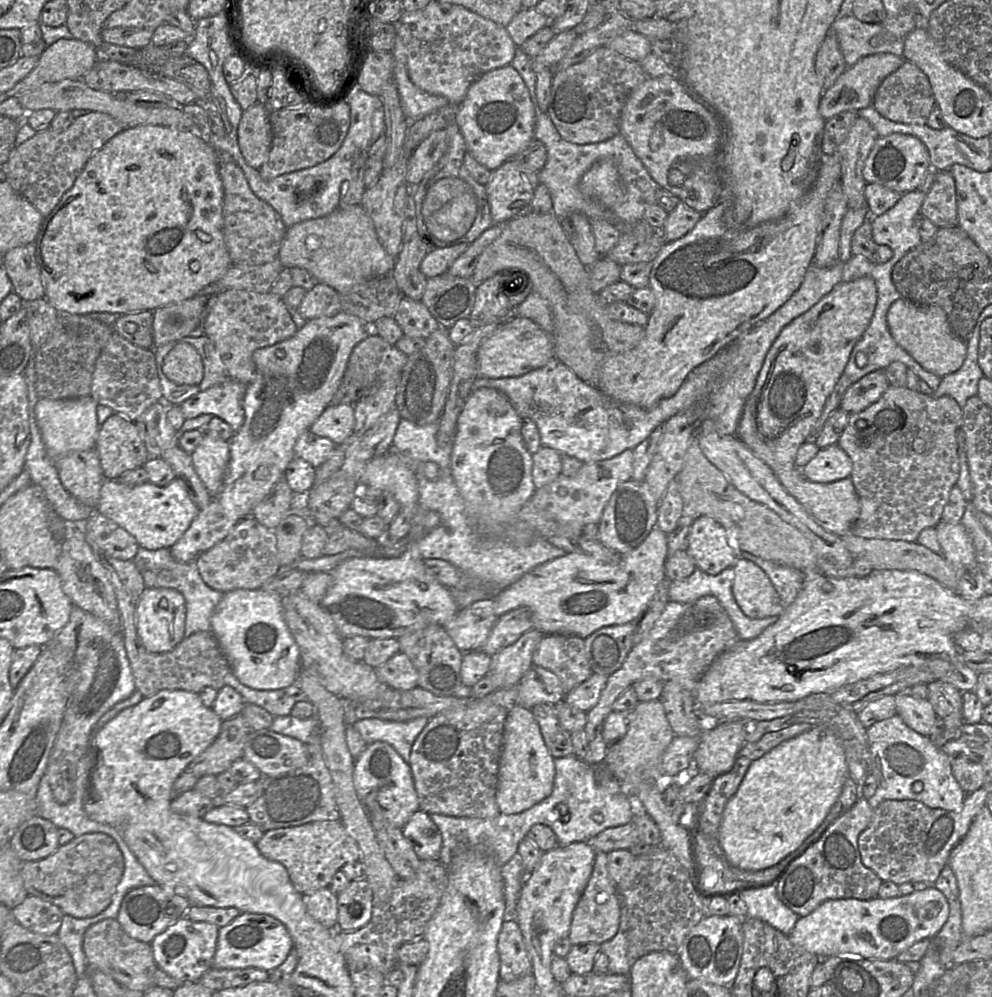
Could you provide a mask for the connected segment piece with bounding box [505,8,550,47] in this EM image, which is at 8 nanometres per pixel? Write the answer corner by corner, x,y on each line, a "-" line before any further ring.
535,8
522,9
505,27
513,43
520,47
529,37
548,26
550,19

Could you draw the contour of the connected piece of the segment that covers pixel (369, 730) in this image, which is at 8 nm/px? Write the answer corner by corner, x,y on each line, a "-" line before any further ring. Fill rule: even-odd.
426,716
404,722
364,718
352,725
367,745
378,741
386,742
398,752
406,763
409,763
413,744
429,720
430,718

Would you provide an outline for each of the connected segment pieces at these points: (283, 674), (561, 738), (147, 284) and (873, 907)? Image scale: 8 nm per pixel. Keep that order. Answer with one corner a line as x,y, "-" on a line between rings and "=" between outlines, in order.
262,588
226,592
211,615
211,633
217,639
231,670
244,685
273,690
293,684
301,670
300,648
283,613
283,598
=
537,704
531,710
540,725
549,753
554,758
574,755
571,733
561,726
555,712
555,704
=
139,125
124,129
115,135
89,158
72,187
64,193
57,206
43,220
35,245
36,260
41,269
45,289
44,298
57,311
70,314
108,312
125,315
154,311
163,306
188,300
206,286
219,281
233,263
224,241
222,215
224,190
218,170
218,152
196,131
161,125
=
933,886
888,899
827,900
809,915
799,917
788,938
794,945
821,958
895,960
916,942
933,939
947,922
949,911
947,898

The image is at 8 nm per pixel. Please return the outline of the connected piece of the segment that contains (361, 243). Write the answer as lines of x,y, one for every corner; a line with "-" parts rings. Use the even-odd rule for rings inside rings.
341,199
340,205
331,213
288,227
278,259
283,269
302,268
320,283
332,287
340,294
371,278
390,274
396,263
396,259
391,257
381,245
373,222
365,210
360,205
341,205

